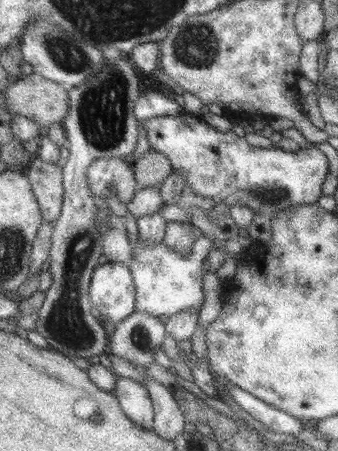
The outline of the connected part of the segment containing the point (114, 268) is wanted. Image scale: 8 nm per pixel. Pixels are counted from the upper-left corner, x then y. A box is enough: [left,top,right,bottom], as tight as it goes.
[88,261,134,328]

